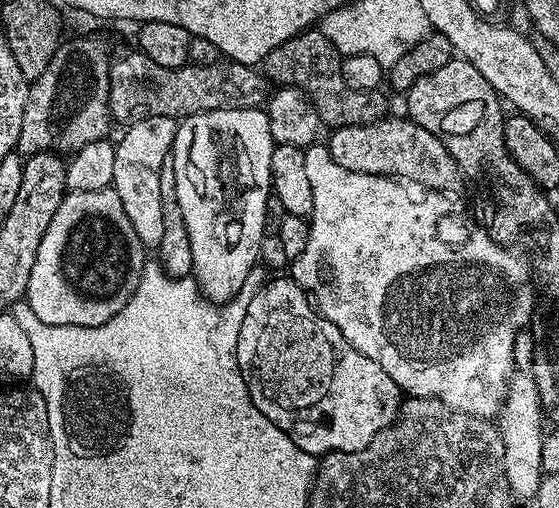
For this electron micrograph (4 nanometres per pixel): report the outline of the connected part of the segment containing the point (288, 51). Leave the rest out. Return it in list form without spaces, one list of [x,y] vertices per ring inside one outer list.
[[[320,30],[304,31],[276,46],[276,50],[266,55],[264,75],[271,85],[299,88],[310,99],[312,106],[316,106],[316,114],[330,130],[354,124],[371,124],[373,120],[387,115],[386,100],[381,91],[352,90],[352,86],[344,84],[342,56]]]

